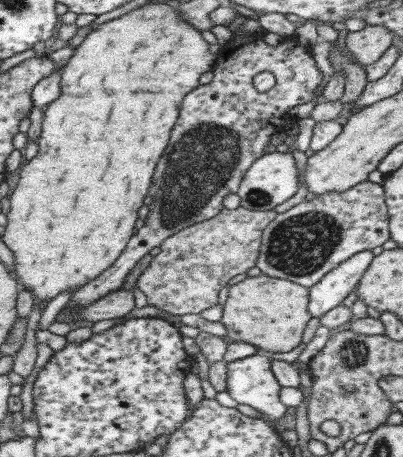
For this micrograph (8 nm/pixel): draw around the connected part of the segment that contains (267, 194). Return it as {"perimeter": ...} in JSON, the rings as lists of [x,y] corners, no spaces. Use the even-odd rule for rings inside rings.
{"perimeter":[[[276,151],[273,154],[265,153],[253,162],[246,170],[237,193],[241,199],[241,207],[248,210],[269,211],[289,200],[298,188],[299,173],[293,154],[291,152],[281,154]]]}

